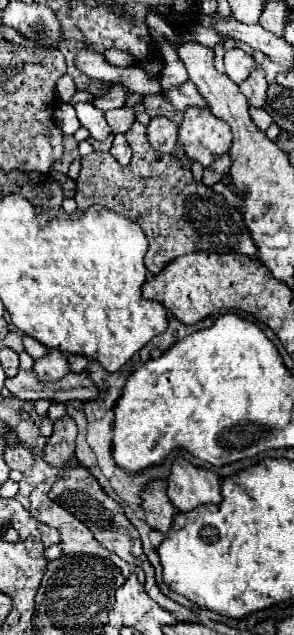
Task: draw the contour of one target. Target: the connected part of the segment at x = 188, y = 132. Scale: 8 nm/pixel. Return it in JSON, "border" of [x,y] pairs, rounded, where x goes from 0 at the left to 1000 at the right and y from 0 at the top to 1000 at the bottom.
{"border":[[[636,172],[622,194],[609,200],[616,228],[629,228],[629,244],[711,260],[731,247],[759,244],[786,231],[786,203],[765,191],[738,187],[704,172]]]}

